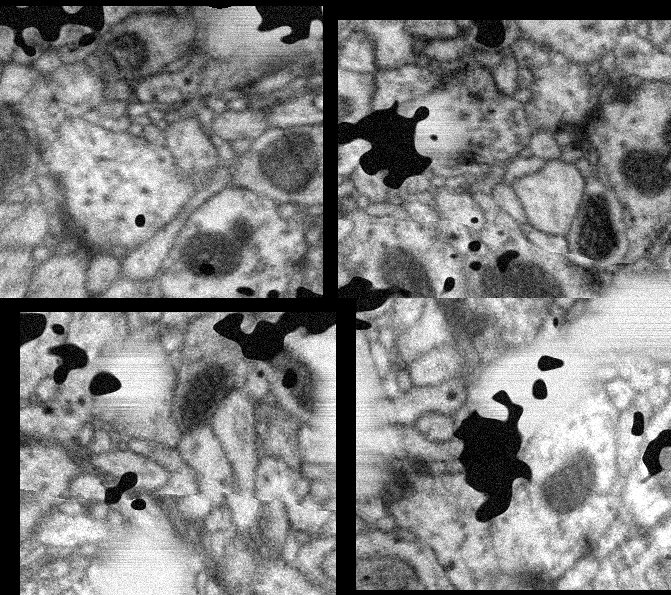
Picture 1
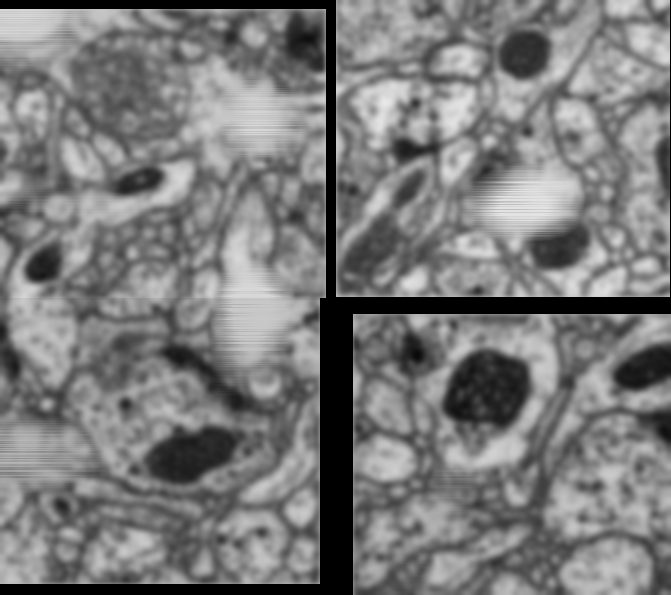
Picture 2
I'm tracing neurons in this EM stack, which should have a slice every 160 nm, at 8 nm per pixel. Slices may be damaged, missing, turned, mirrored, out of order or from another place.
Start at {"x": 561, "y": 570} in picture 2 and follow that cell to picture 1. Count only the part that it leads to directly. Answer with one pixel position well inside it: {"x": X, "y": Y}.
{"x": 550, "y": 198}

